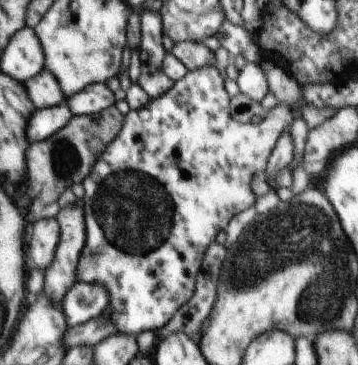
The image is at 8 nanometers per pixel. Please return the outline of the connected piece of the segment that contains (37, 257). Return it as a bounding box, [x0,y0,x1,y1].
[29,218,60,269]

